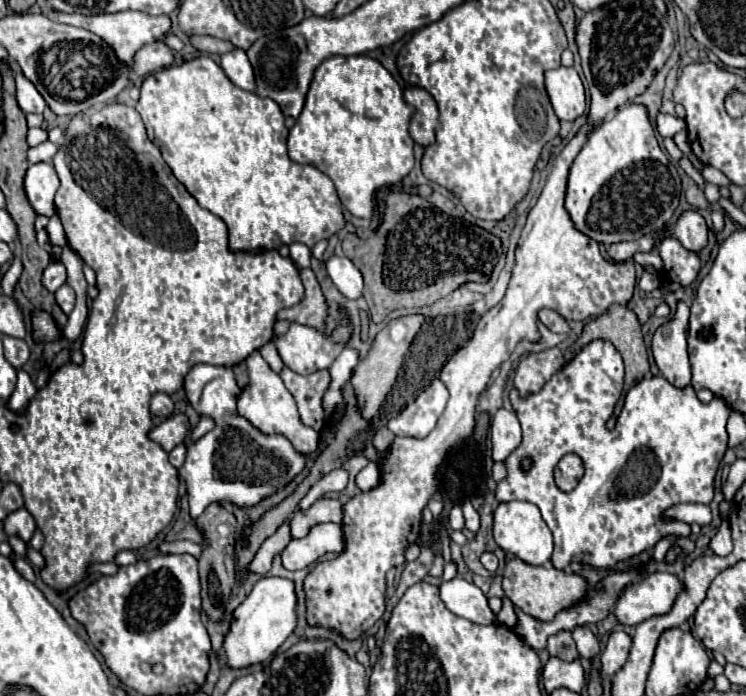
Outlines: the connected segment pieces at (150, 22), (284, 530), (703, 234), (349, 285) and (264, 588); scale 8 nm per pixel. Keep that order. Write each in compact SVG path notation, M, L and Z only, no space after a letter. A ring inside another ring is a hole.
M58 12L58 22L62 24L70 24L70 26L78 26L84 30L94 32L96 36L100 36L116 54L120 64L130 64L136 50L142 44L154 42L158 38L164 38L166 32L170 30L170 18L168 16L150 16L150 14L142 14L142 12L116 12L116 14L98 14L98 16L82 16L82 14L66 14L66 12Z
M286 522L276 530L274 536L266 538L266 542L260 546L254 562L250 563L249 571L258 572L258 574L268 574L270 568L272 568L272 562L274 558L286 548L286 544L290 542L290 532L288 532L288 526Z
M684 212L668 230L668 236L678 238L686 250L702 252L708 244L708 226L698 212Z
M330 256L326 260L326 272L332 278L332 282L338 286L338 290L350 298L356 300L362 296L362 274L346 256Z
M262 578L248 598L234 610L230 628L224 636L224 658L230 668L248 668L268 660L296 628L294 584L286 578Z

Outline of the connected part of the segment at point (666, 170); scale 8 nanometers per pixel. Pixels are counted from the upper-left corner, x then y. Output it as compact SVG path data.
M630 104L622 106L612 120L604 120L590 134L588 142L578 152L568 174L564 206L578 232L586 234L598 244L610 246L618 242L638 240L642 236L654 234L656 230L664 228L666 222L674 216L678 202L680 202L680 184L670 174L670 160L656 142L654 130L648 122L646 108L640 104Z

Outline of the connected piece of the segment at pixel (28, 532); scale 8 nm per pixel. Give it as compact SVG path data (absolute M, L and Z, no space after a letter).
M20 508L4 520L4 530L8 536L20 536L24 542L30 542L32 534L36 530L36 522L26 508Z

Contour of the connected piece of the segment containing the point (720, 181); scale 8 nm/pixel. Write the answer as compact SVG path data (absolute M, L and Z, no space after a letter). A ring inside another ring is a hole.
M704 166L704 170L702 170L702 176L710 182L710 184L716 184L716 186L728 186L730 184L730 180L722 174L722 172L718 172L718 170L714 170L712 166Z

